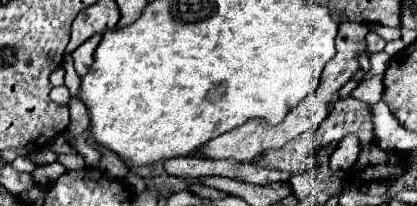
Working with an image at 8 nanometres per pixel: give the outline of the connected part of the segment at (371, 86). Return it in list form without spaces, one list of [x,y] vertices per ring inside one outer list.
[[[371,77],[369,81],[361,81],[361,83],[353,89],[351,97],[359,99],[359,101],[363,101],[363,103],[377,103],[377,101],[381,99],[381,91],[383,91],[383,81],[381,81],[381,77]]]

